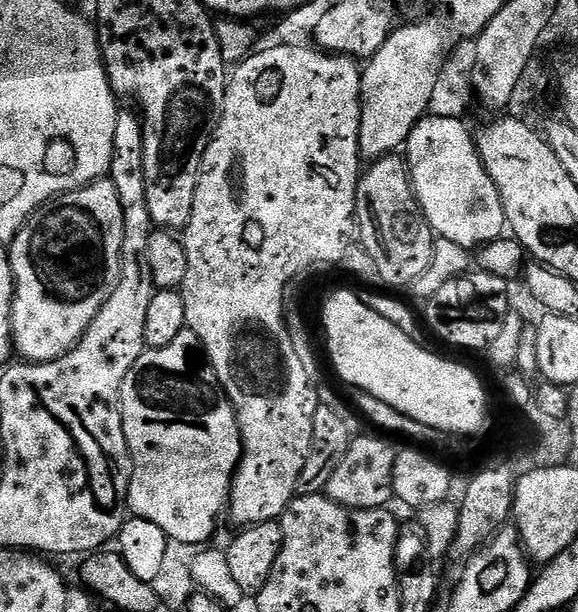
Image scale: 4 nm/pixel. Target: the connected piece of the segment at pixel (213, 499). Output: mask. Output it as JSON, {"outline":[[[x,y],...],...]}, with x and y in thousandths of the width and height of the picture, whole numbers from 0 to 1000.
{"outline":[[[320,538],[294,557],[294,564],[285,567],[265,567],[251,572],[247,580],[232,590],[225,609],[218,609],[218,623],[211,629],[208,644],[208,673],[211,675],[211,694],[218,708],[221,722],[221,743],[228,750],[228,784],[221,789],[221,809],[218,802],[218,828],[230,843],[251,846],[263,851],[273,863],[280,864],[292,881],[301,884],[329,886],[341,891],[353,891],[360,879],[374,868],[374,853],[381,848],[381,840],[389,840],[394,827],[394,807],[401,804],[401,779],[408,775],[408,763],[415,757],[415,748],[422,743],[422,729],[415,712],[415,696],[408,670],[394,644],[384,637],[374,623],[374,613],[367,608],[367,596],[353,578],[353,569],[346,565],[346,552],[337,544]]]}

